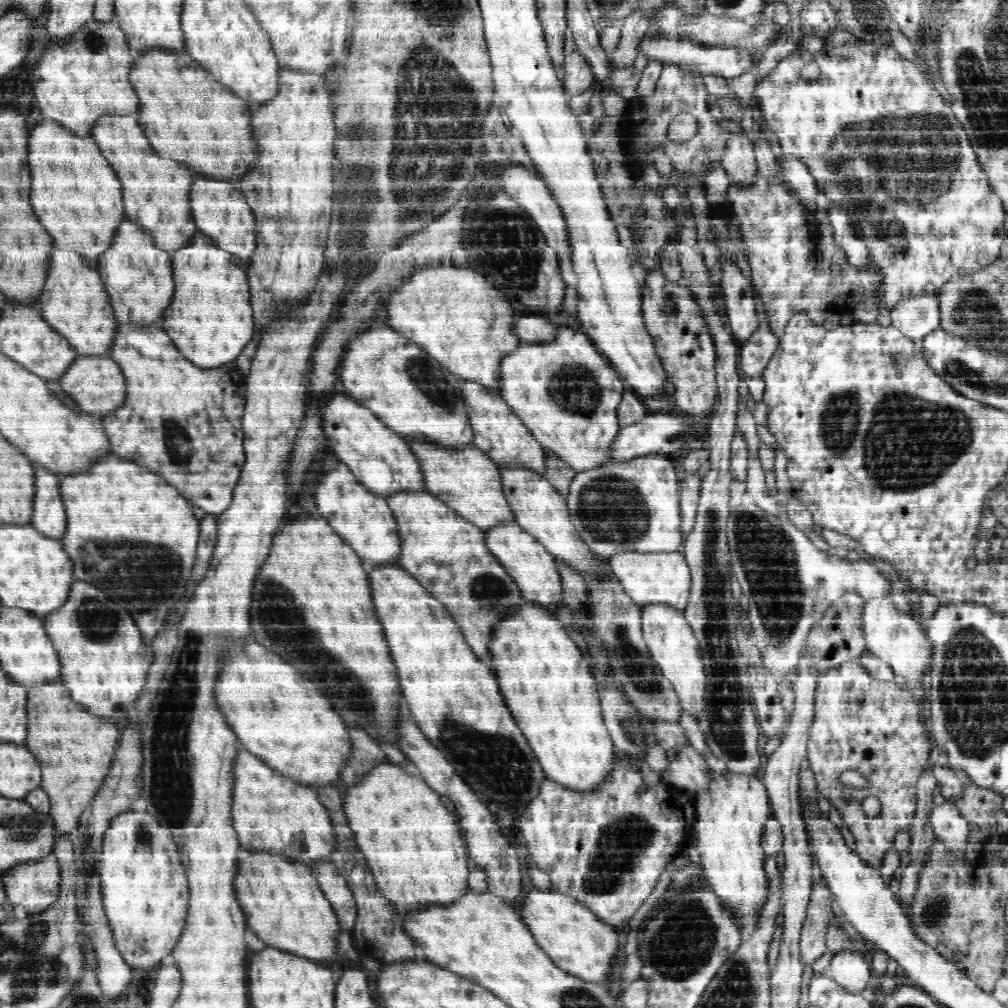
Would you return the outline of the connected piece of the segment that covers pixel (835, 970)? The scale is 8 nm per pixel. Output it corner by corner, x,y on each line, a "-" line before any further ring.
856,951
835,953
823,972
852,993
858,993
868,987
868,980
873,973
870,964
864,960
864,954
857,954

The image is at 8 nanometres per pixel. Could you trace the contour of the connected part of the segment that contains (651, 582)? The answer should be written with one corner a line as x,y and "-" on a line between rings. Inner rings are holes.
628,551
608,558
611,572
616,580
622,583
624,590
631,599
640,606
665,604
683,611
690,602
691,568
685,559
685,554
679,551
639,553

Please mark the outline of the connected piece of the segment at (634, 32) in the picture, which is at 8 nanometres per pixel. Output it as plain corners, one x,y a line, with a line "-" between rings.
640,9
634,10
621,21
620,28
621,38
610,58
616,69
633,66
641,40
649,33
649,19

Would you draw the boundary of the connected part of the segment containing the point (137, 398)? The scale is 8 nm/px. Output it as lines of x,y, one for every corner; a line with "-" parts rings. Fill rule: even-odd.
119,323
114,346
108,355
124,375
126,398
122,407
105,415
103,428
111,441
114,455
134,460
136,464
146,466
150,472
160,474
160,478
178,488
178,492
192,506
202,508
207,514
220,514
232,502
247,460
243,447
245,434
241,427
246,377
238,372
236,362
211,369
194,366
190,360
180,356
168,334
156,328
159,325
152,326
154,328
142,328
136,323

